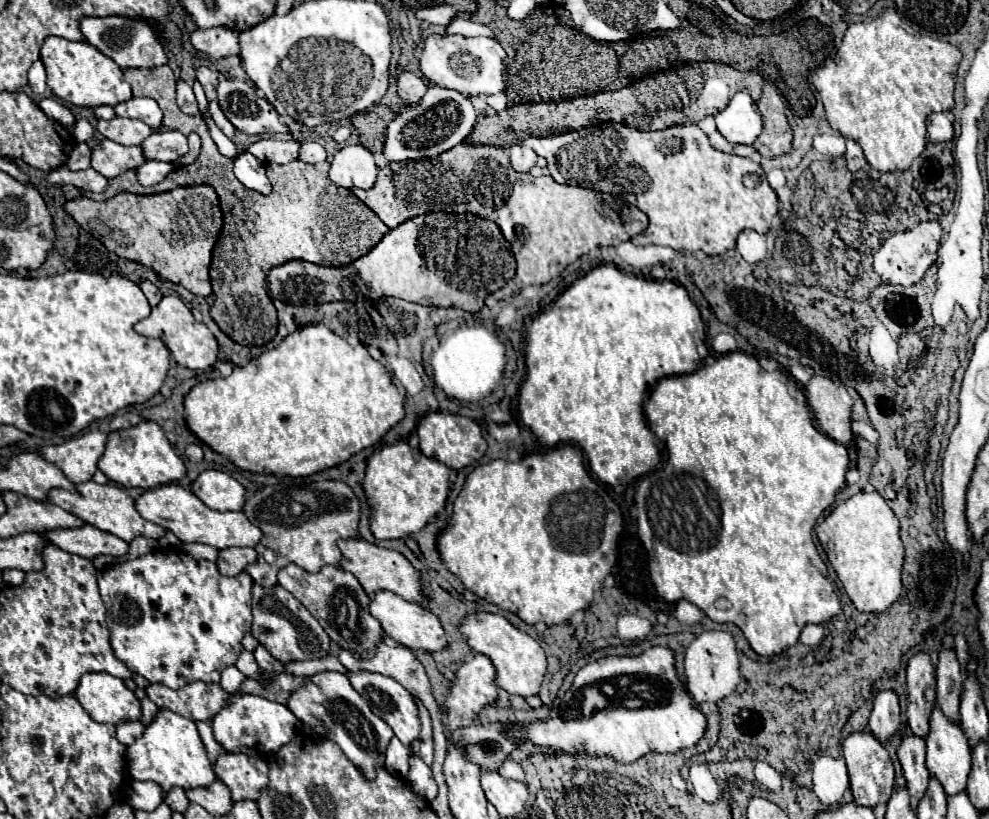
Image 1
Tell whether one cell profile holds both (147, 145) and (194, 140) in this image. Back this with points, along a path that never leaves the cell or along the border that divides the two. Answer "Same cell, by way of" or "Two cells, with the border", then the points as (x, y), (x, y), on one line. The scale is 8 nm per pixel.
Two cells, with the border (173, 163), (177, 162), (182, 156), (185, 156), (188, 153), (189, 146), (187, 136)

